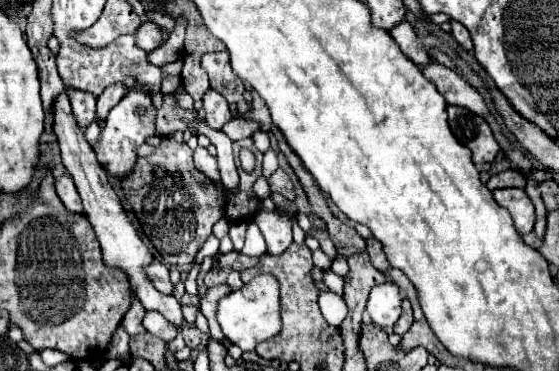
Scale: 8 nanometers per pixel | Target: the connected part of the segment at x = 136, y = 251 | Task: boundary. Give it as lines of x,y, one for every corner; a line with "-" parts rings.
60,93
58,99
54,101
54,133
56,133
58,143
60,143
62,163
64,163
64,167
68,169
68,173
72,175
72,179
76,183
76,189
78,189
78,193
82,197
84,213
88,217
88,221
92,223
94,231
96,231
96,237
100,241
100,247
102,247
102,255
104,255
106,265
116,267
116,269
122,269
128,275
128,281
134,285
136,295
138,295
138,299
140,299
140,303
144,305
146,311
152,309
152,311
162,313
176,329
180,329
182,323
184,323
184,315
182,315
180,303
172,295
158,293
152,287
152,283
146,279
146,273
144,273
142,267
152,261
152,255
150,255
148,247
142,243
142,239
138,237
138,233
136,233
134,225
130,223
130,219
126,217
126,211
122,209
118,195
114,193
112,185
108,183
106,171
98,163
94,149
88,145
88,141
84,139
82,131
78,129
78,123
76,123
76,119
72,115
70,101
68,101
68,95
66,93

